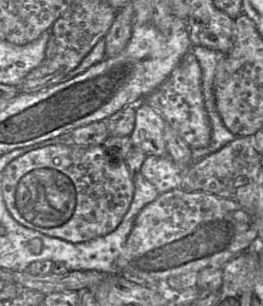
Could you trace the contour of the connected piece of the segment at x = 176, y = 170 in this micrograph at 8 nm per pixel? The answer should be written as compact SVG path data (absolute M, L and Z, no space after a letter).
M149 155L141 167L141 173L156 188L159 195L181 189L184 172L185 169L181 169L169 155Z

